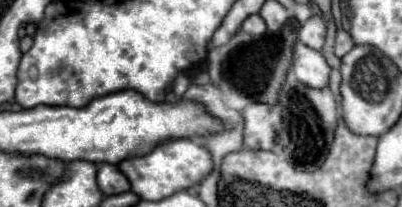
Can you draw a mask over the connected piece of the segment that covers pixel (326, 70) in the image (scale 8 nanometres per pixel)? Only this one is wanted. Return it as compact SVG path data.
M295 43L295 61L293 61L293 71L297 79L313 89L325 89L329 87L329 75L331 67L327 65L325 57L315 51L305 47L303 43Z

